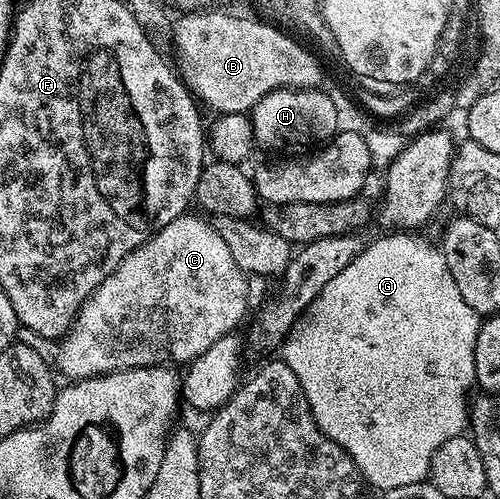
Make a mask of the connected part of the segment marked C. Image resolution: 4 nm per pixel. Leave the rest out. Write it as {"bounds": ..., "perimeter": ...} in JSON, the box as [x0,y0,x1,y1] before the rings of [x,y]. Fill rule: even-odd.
{"bounds":[57,212,250,379],"perimeter":[[[187,212],[181,214],[176,220],[172,220],[172,224],[160,228],[144,245],[137,246],[114,269],[112,276],[108,276],[95,288],[92,296],[86,298],[86,301],[78,309],[78,315],[74,317],[73,326],[62,335],[60,341],[57,343],[57,346],[59,345],[58,366],[67,374],[67,379],[95,378],[97,374],[110,374],[113,370],[131,370],[132,368],[140,368],[141,366],[162,368],[167,365],[165,362],[183,362],[183,364],[189,364],[204,352],[208,352],[208,348],[212,344],[216,344],[216,340],[220,340],[226,334],[235,333],[239,329],[237,326],[240,325],[239,327],[241,327],[243,325],[244,319],[247,317],[246,297],[250,294],[249,288],[246,287],[248,276],[238,267],[236,260],[232,260],[232,252],[228,252],[228,244],[224,244],[224,240],[220,237],[220,232],[216,232],[216,228],[205,217],[202,218],[197,218],[194,212]]]}

